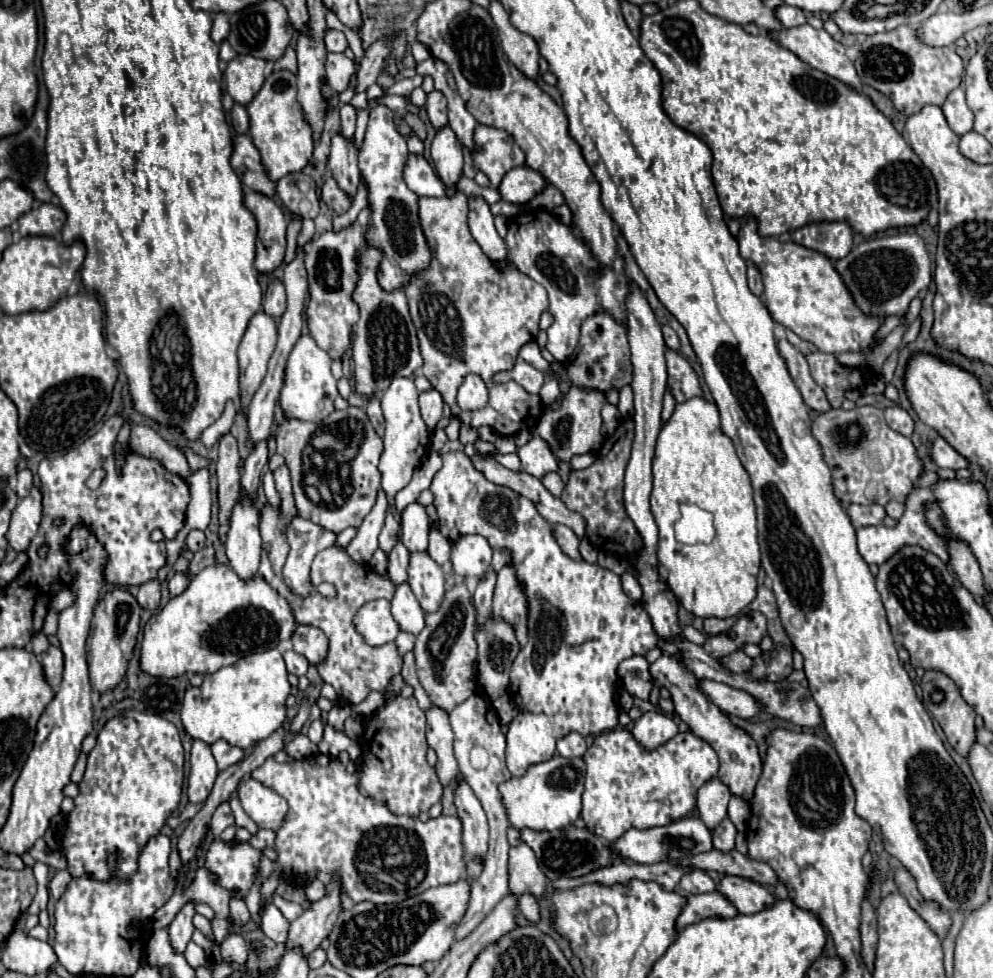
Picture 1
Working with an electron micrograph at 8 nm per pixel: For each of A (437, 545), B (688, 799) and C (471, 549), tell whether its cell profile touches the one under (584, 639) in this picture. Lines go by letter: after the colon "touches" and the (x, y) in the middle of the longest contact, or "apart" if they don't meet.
A: touches (443, 535)
B: touches (604, 732)
C: touches (478, 535)

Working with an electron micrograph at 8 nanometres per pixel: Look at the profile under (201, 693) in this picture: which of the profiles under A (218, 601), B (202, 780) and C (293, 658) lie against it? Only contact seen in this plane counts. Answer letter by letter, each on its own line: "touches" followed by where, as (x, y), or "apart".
A: touches (239, 658)
B: touches (203, 741)
C: touches (285, 664)

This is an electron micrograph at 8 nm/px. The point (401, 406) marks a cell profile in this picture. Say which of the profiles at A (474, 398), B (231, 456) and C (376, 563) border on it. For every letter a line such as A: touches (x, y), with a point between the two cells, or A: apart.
A: apart
B: apart
C: touches (383, 551)

